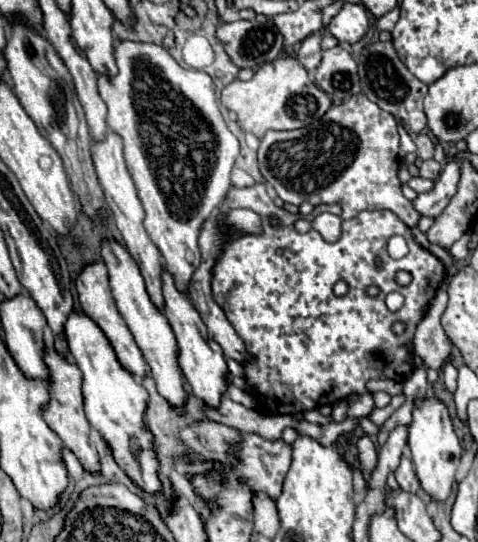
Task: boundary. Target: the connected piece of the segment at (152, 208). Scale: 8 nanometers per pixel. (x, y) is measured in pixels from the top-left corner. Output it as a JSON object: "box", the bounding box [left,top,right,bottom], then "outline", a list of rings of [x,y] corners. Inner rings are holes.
{"box":[98,42,238,292],"outline":[[[118,42],[114,48],[118,74],[98,76],[100,96],[108,106],[106,124],[124,140],[124,158],[128,172],[138,188],[146,208],[144,228],[150,240],[160,248],[166,270],[174,276],[180,292],[188,290],[190,278],[200,264],[198,234],[202,222],[212,216],[214,208],[230,190],[230,172],[238,156],[238,138],[228,130],[212,90],[212,78],[194,68],[182,68],[166,48],[142,42]]]}

